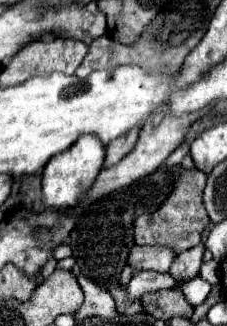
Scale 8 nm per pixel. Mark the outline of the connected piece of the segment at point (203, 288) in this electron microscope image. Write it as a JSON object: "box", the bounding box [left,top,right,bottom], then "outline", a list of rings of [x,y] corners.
{"box":[179,275,211,307],"outline":[[[197,275],[197,277],[189,279],[189,281],[183,281],[179,289],[181,289],[181,293],[185,295],[185,299],[197,307],[197,305],[201,305],[201,303],[205,301],[205,297],[209,295],[211,285]]]}

